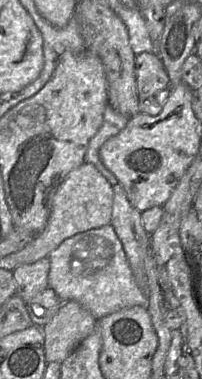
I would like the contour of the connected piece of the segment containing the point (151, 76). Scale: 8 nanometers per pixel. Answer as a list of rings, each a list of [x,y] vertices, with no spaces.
[[[142,52],[135,56],[136,85],[139,100],[170,88],[170,80],[158,53]]]

